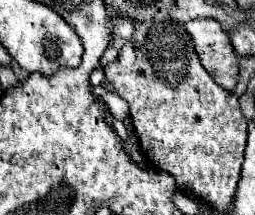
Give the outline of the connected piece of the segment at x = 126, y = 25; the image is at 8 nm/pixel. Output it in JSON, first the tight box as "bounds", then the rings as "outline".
{"bounds":[112,17,137,49],"outline":[[[119,17],[117,18],[115,25],[112,28],[112,46],[116,49],[120,49],[131,38],[131,34],[135,30],[135,24],[137,20],[129,20],[129,18]]]}

